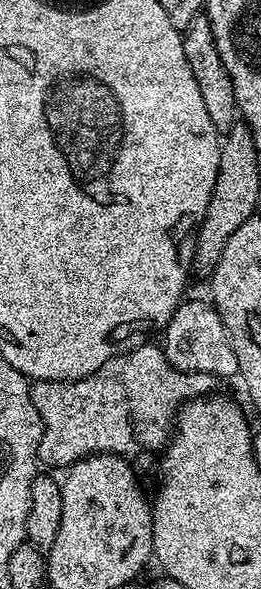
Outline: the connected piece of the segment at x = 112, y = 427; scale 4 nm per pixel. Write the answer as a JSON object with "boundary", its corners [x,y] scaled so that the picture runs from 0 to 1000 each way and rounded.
{"boundary":[[[544,584],[418,608],[418,615],[307,645],[138,645],[119,652],[119,683],[165,718],[142,759],[153,789],[241,798],[364,766],[429,766],[502,778],[513,767],[579,767],[640,750],[678,691],[789,667],[801,642],[778,632],[697,632],[670,625],[613,586],[605,591],[594,584]]]}

